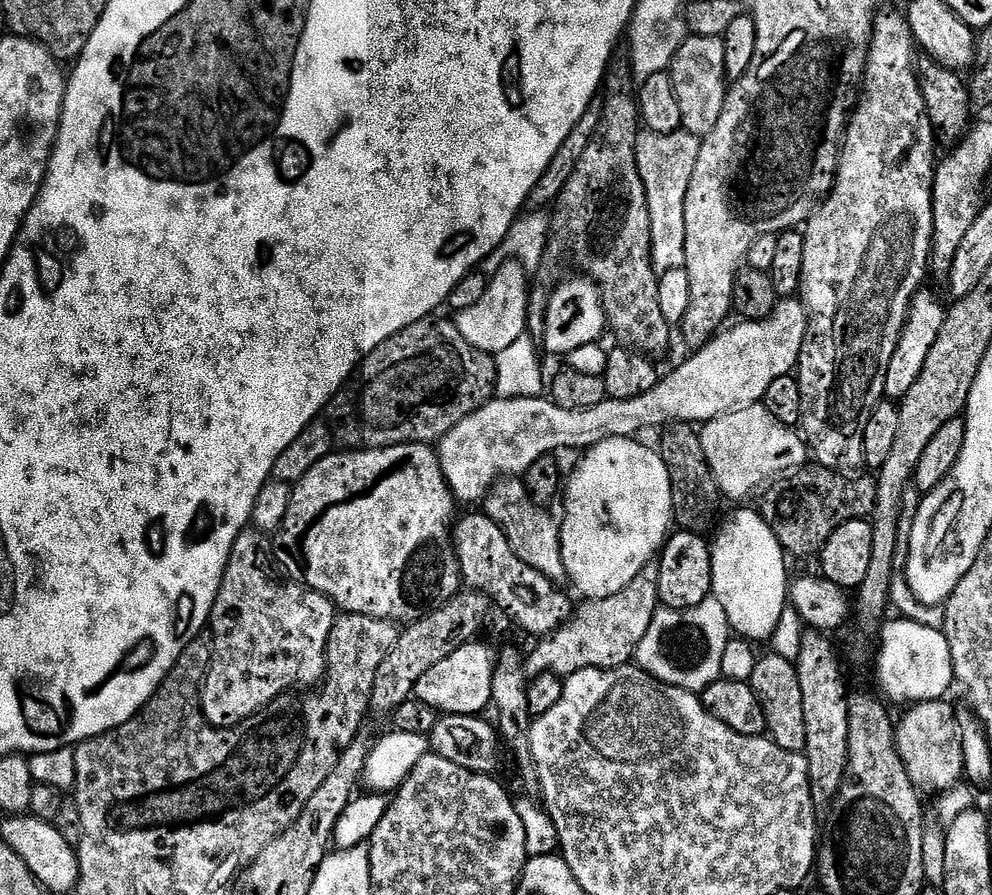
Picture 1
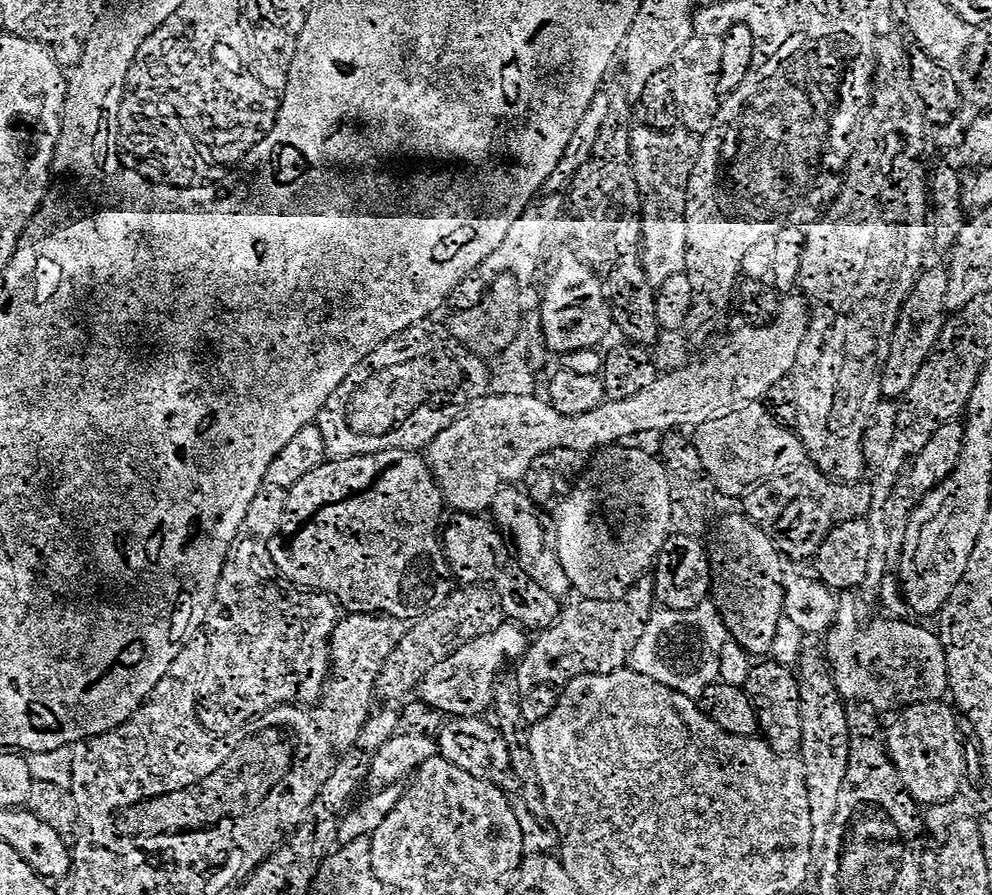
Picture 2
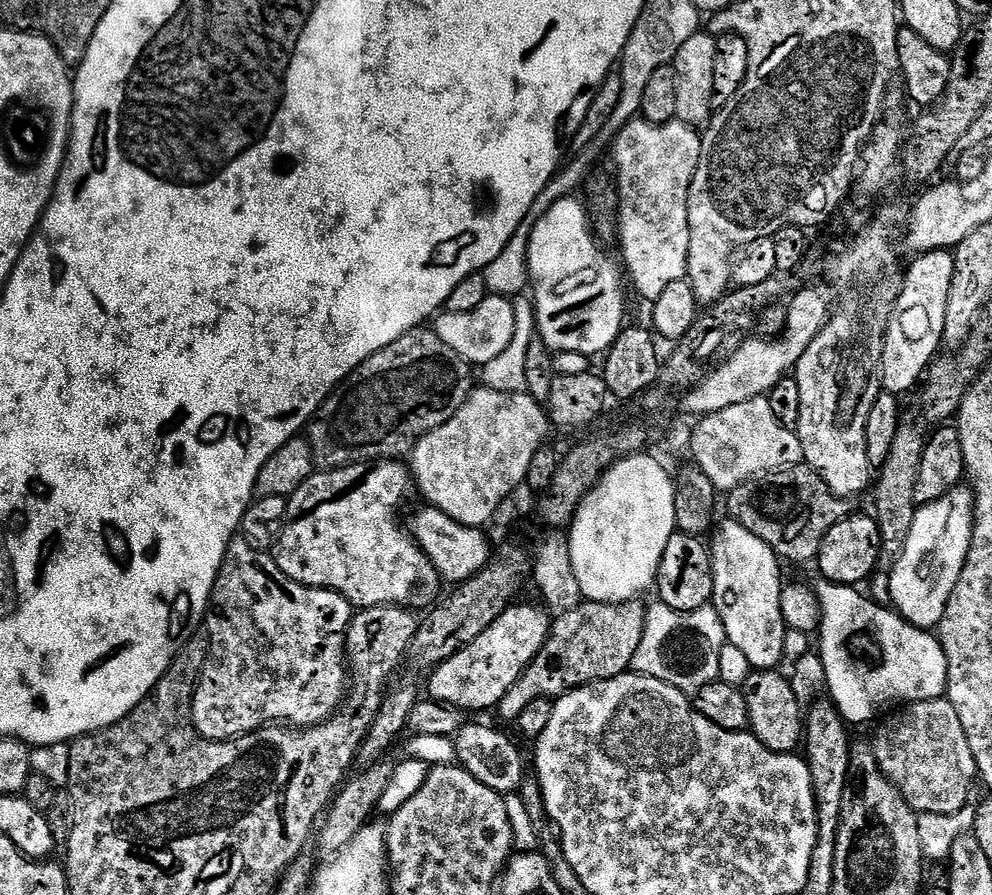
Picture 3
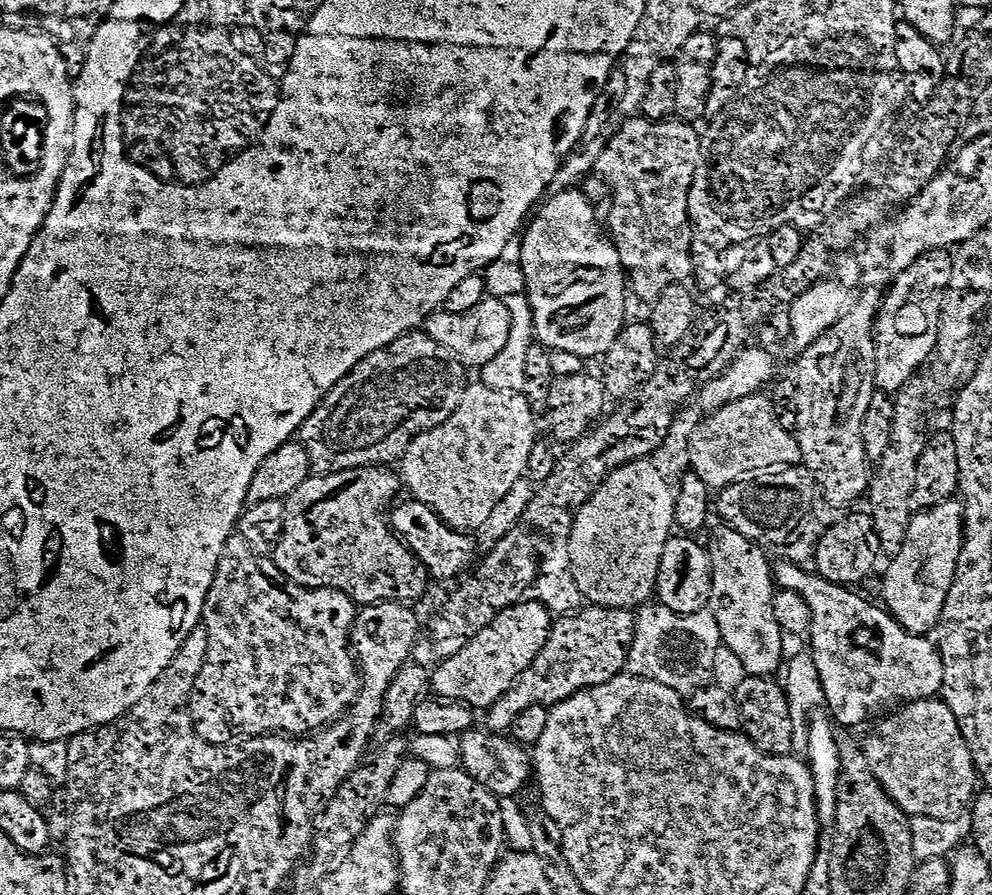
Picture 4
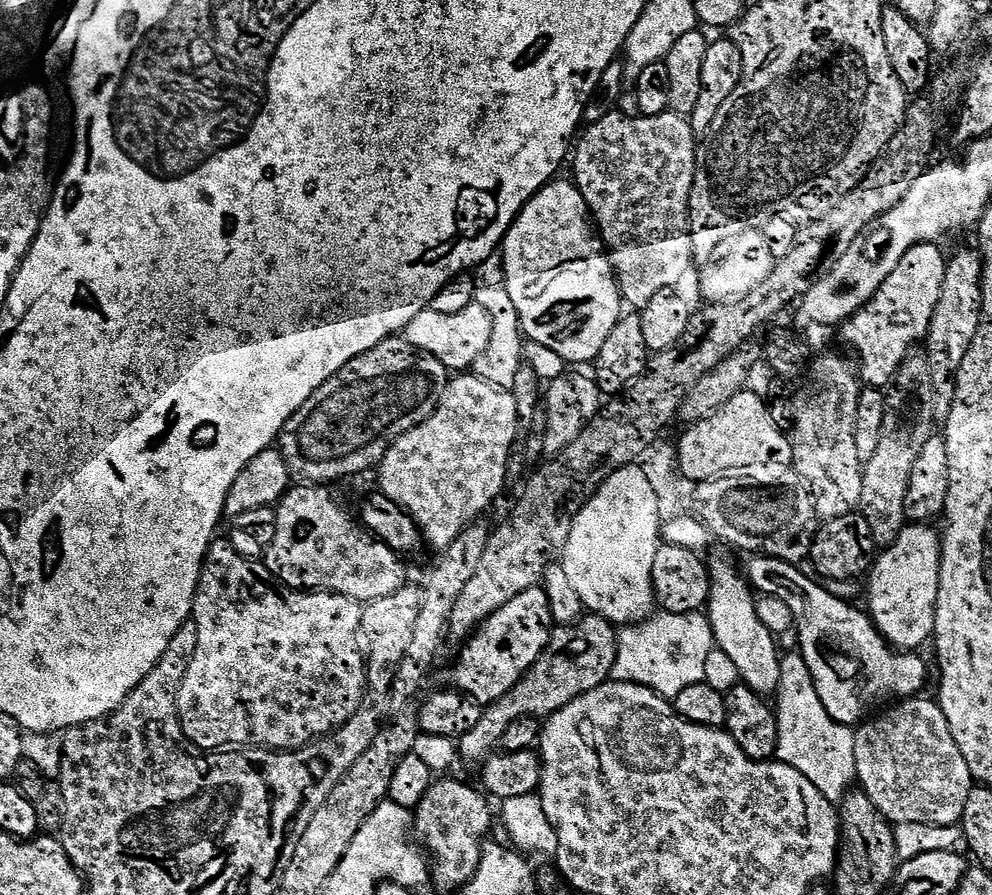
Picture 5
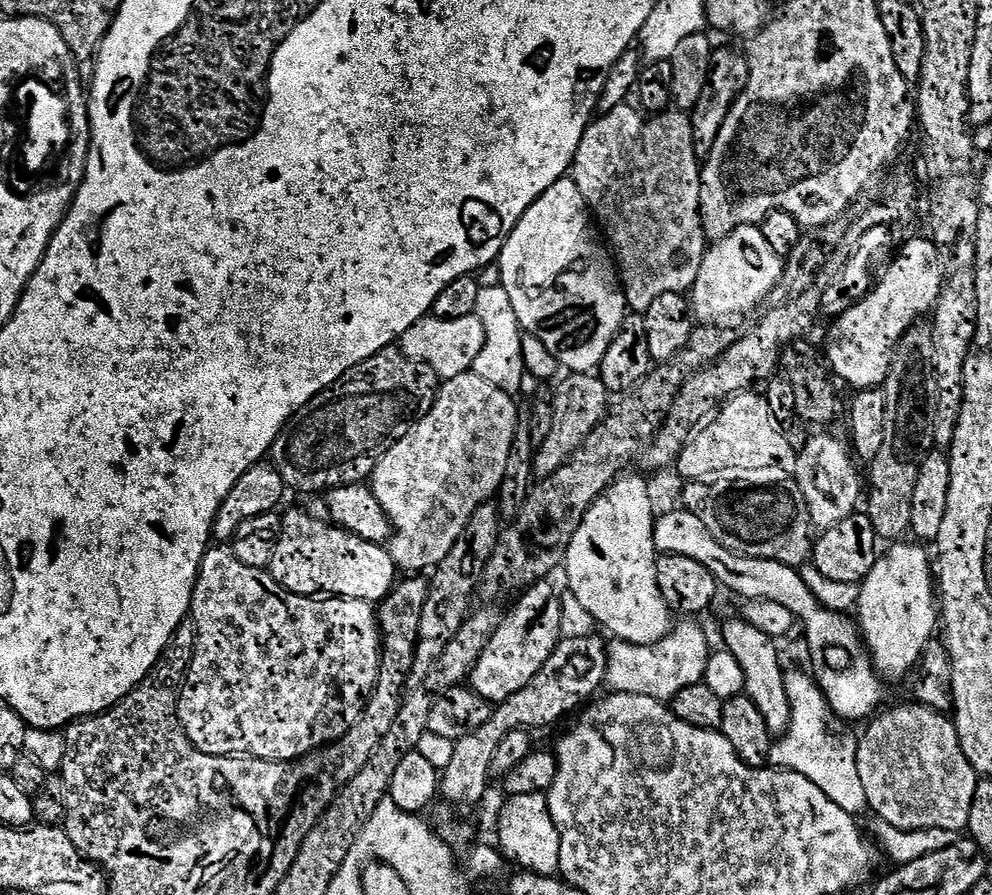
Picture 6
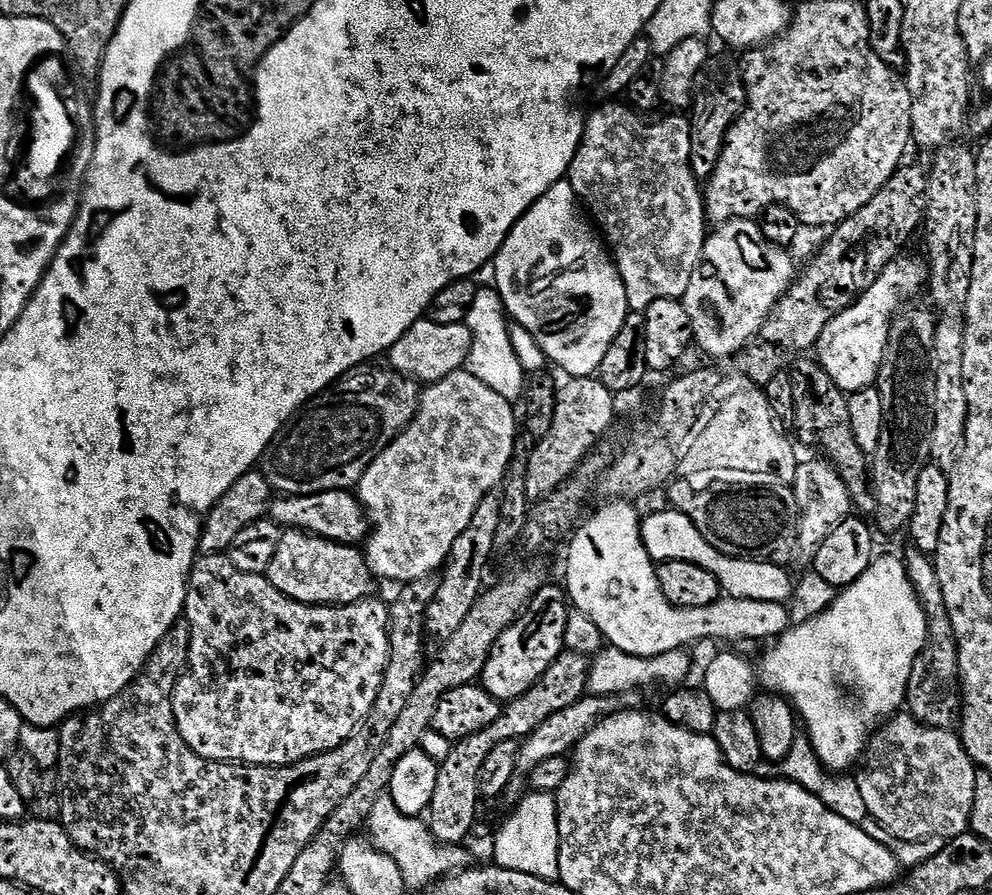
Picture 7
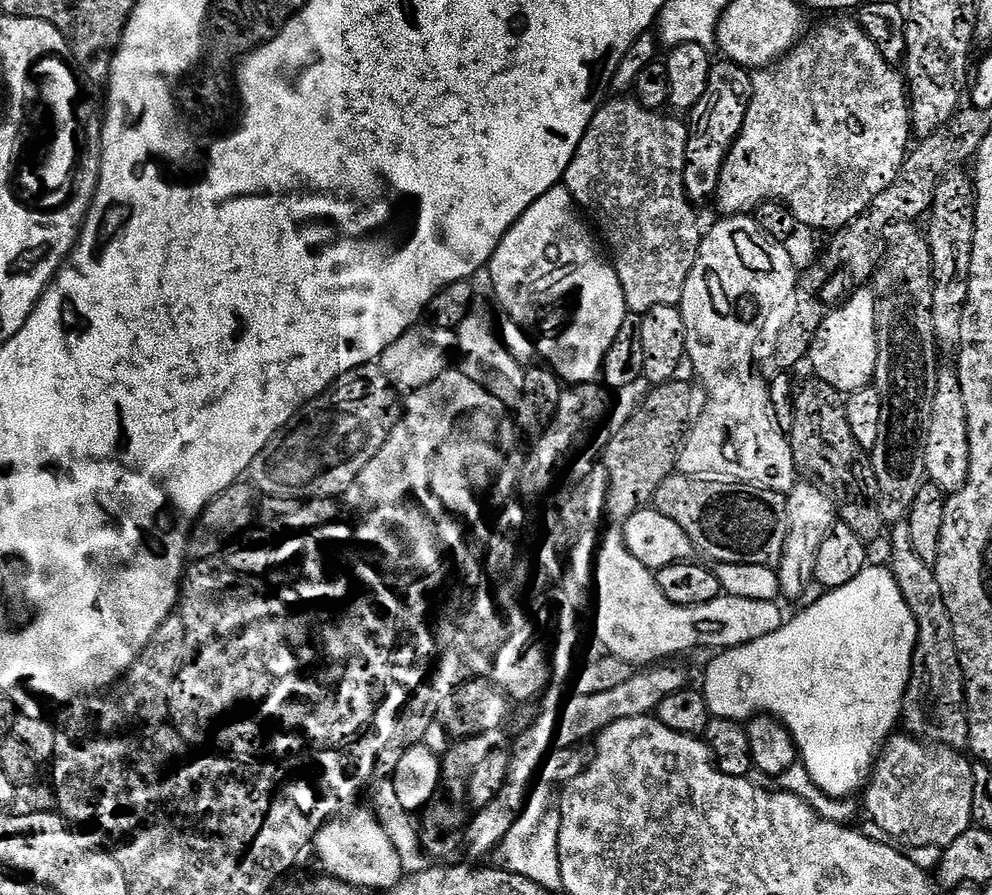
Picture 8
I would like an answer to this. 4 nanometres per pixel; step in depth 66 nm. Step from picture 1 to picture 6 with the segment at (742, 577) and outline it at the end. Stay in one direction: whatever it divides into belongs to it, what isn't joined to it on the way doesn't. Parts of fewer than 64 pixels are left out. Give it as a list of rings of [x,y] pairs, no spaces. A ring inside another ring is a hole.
[[[743,618],[730,621],[724,628],[723,647],[738,658],[738,666],[744,671],[744,694],[758,707],[772,735],[781,736],[789,726],[791,712],[784,685],[785,669],[780,668],[780,652],[776,646],[775,639],[755,629]]]

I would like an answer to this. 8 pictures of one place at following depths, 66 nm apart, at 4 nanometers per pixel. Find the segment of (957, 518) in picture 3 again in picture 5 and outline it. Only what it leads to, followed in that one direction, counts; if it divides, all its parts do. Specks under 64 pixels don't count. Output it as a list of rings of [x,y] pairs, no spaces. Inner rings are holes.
[[[912,524],[911,526],[905,527],[904,531],[896,537],[895,540],[891,541],[888,548],[879,553],[878,559],[875,561],[874,567],[871,569],[870,577],[872,576],[872,585],[868,588],[868,604],[866,603],[867,611],[870,613],[873,620],[876,622],[876,627],[880,629],[880,633],[884,636],[884,639],[888,641],[889,644],[895,646],[900,650],[920,650],[920,647],[924,643],[931,641],[933,639],[934,633],[936,631],[936,603],[940,598],[940,570],[942,561],[942,536],[938,531],[935,532],[935,527],[925,526],[923,524]]]

